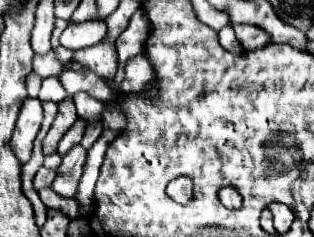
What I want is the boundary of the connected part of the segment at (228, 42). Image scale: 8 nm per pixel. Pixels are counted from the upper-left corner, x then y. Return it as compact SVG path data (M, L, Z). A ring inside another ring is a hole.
M227 24L225 28L219 30L219 42L221 42L221 46L223 46L225 50L231 50L231 52L235 52L235 54L241 52L241 50L239 50L239 44L237 44L237 38L235 38L235 32L233 32L233 28L231 28L231 24Z

